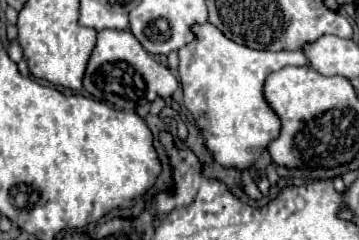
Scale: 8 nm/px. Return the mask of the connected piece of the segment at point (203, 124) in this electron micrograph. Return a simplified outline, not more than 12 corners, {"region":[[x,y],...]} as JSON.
{"region":[[212,23],[178,51],[184,105],[212,157],[246,169],[280,131],[256,51]]}

